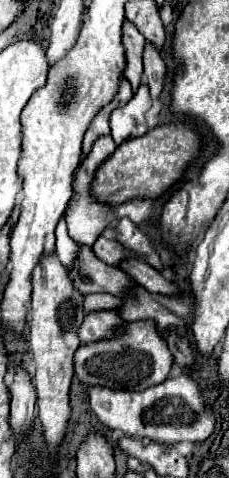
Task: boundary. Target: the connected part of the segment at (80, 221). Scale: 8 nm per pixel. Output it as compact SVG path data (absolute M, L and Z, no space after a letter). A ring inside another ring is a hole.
M103 136L95 142L95 148L91 150L91 156L87 156L87 160L83 160L83 164L79 166L79 170L75 172L75 178L73 178L73 190L75 190L75 208L71 208L71 216L67 216L67 228L69 228L69 236L77 242L77 244L83 244L83 246L93 246L95 240L103 234L103 230L115 220L115 206L109 206L107 202L101 202L97 200L93 194L91 194L91 182L93 182L93 176L97 172L97 168L115 152L117 144L113 142L111 136Z

